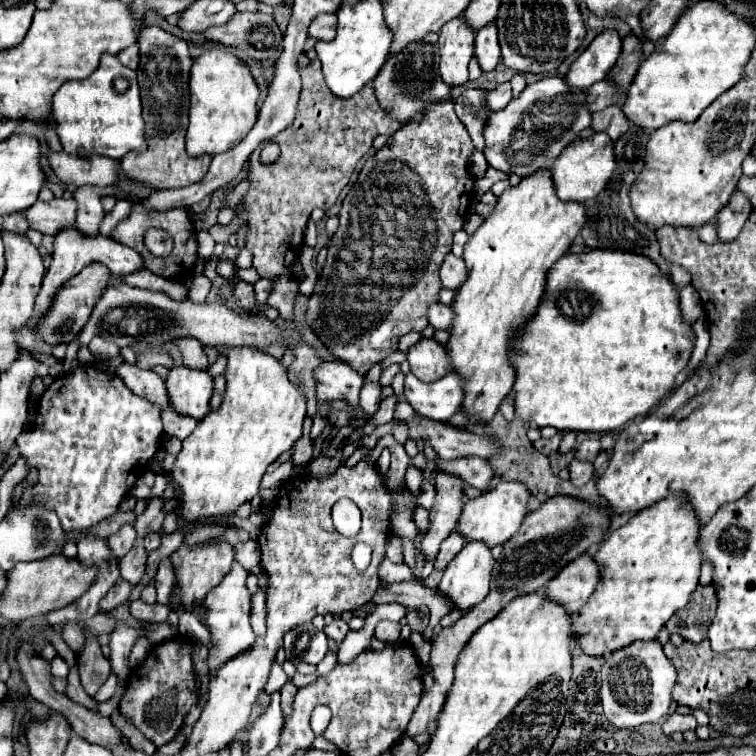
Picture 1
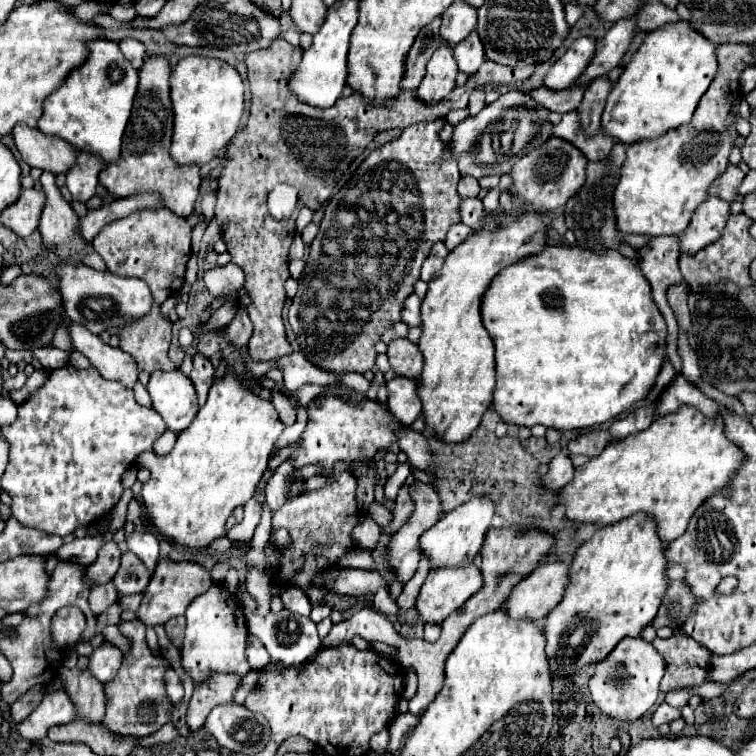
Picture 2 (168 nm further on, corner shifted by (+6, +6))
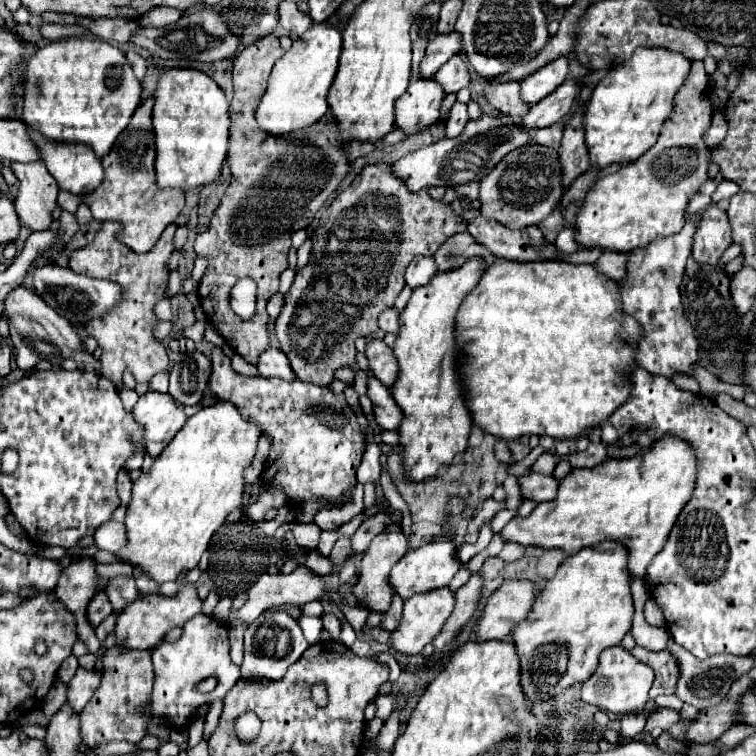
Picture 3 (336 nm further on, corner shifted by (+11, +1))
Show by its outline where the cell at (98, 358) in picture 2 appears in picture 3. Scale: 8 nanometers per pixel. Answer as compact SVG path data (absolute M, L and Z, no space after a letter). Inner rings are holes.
M23 285L15 287L3 301L3 317L9 319L9 339L17 351L17 367L21 371L29 371L41 361L59 365L63 359L75 359L77 367L85 371L101 371L101 363L81 349L83 341L79 339L77 329L31 289Z

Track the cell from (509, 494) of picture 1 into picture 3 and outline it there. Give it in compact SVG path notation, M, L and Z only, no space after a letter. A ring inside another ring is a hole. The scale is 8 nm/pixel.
M429 541L421 543L417 549L409 551L389 573L389 587L403 601L417 595L427 593L439 587L447 587L453 575L459 571L461 563L457 559L457 543L455 541Z

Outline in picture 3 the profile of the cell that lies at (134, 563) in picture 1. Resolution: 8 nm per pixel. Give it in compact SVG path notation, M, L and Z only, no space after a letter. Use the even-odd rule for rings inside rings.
M81 559L63 569L63 573L53 589L53 595L57 597L57 601L61 601L65 605L65 609L75 615L77 637L87 645L89 653L97 653L101 649L101 643L95 637L95 629L89 625L89 621L85 617L87 603L95 595L95 581L97 581L95 561Z

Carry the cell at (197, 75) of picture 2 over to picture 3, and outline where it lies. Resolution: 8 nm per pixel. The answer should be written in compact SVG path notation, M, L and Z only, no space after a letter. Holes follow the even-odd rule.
M169 69L159 77L153 105L153 131L155 131L155 175L157 187L175 187L181 191L193 191L195 187L211 185L221 175L221 165L227 157L229 145L229 101L217 83L195 69Z

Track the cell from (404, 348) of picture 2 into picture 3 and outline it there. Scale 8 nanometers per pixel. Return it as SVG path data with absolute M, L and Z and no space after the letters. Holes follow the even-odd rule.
M373 339L367 343L365 347L365 357L369 361L369 369L371 373L385 385L391 387L393 381L397 379L397 359L393 357L393 351L379 339Z

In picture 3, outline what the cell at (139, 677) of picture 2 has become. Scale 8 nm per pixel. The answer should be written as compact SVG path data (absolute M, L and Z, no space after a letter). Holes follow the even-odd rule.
M111 647L105 657L105 673L101 677L101 685L95 691L93 699L87 703L87 707L81 711L79 719L81 719L81 739L85 743L87 749L95 749L103 743L111 743L111 741L131 741L137 743L145 737L147 733L147 721L149 721L149 693L153 689L153 665L151 665L151 653L149 651L127 651L121 647ZM137 709L143 711L143 715L137 713Z

